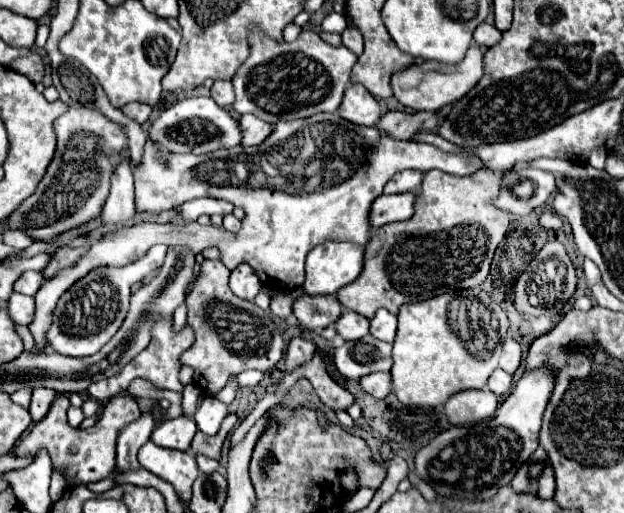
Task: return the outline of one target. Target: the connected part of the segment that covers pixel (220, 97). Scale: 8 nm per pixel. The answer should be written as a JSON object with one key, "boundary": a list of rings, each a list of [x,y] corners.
{"boundary":[[[224,80],[214,82],[210,94],[212,94],[212,100],[218,106],[222,106],[222,108],[226,108],[226,106],[230,106],[234,102],[234,90],[232,90],[232,84],[230,82],[224,82]]]}

